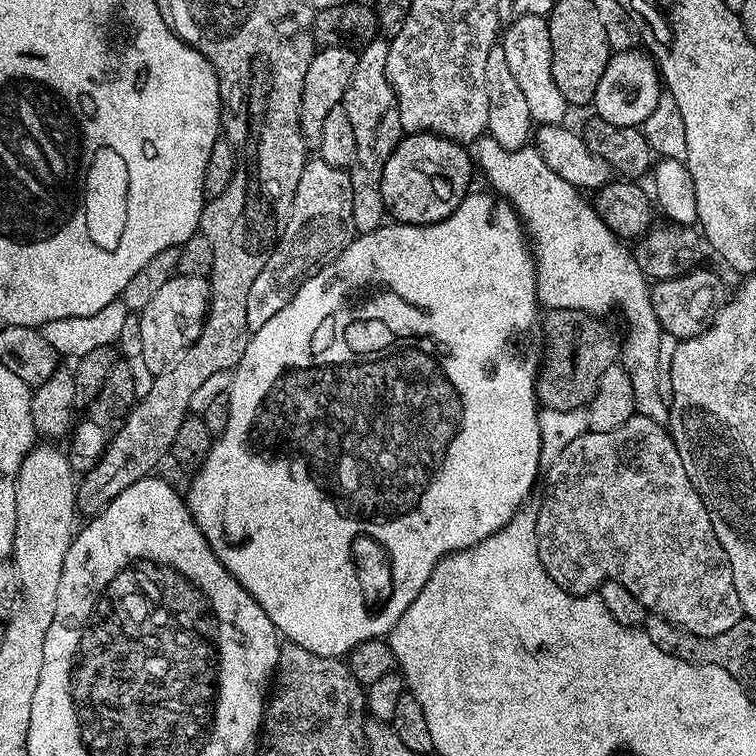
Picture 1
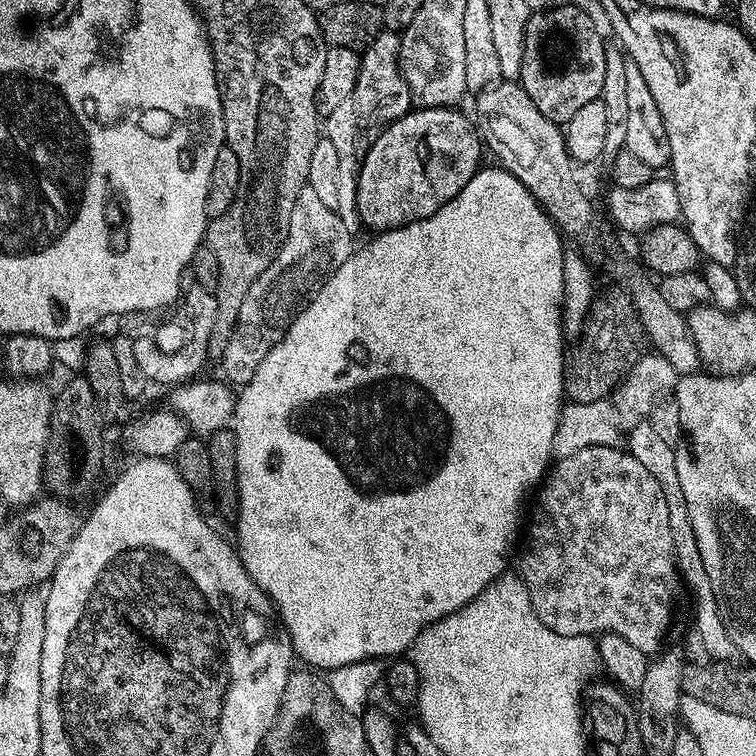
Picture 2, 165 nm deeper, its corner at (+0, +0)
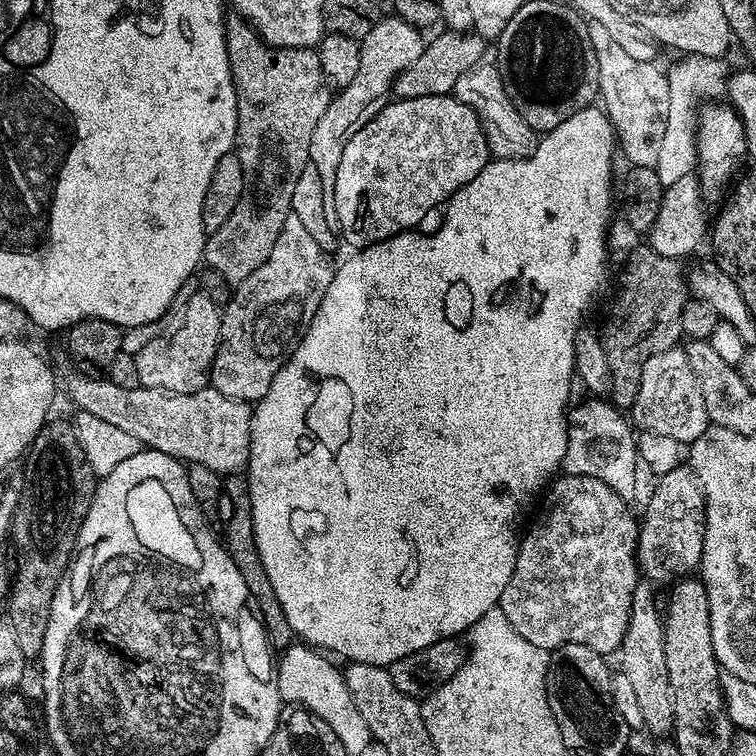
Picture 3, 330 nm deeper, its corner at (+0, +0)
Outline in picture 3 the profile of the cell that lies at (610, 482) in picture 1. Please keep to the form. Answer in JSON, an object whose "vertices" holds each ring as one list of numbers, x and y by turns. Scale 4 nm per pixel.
{"vertices":[[557,475,543,500,540,517,533,522,529,532,527,529,523,533,520,548,516,551,514,574,510,574,506,590,502,590,498,607,502,614,506,614,506,622,510,622,528,644,545,650,563,644,581,644,601,654,615,653,628,629,632,595,638,583,637,517,632,517,625,497,593,476]]}

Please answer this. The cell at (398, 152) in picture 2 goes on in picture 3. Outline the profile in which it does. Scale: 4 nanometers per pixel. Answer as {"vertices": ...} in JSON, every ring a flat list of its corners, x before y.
{"vertices":[[455,95,393,99,378,115,370,118,370,122,366,122,350,142,346,142,346,150,342,150,330,208,343,243,345,240,353,244,353,249,359,250,386,238,394,238,400,232,419,229,423,225,420,223,436,207,447,205,459,188,470,183,488,165,489,159,486,134,480,119]]}

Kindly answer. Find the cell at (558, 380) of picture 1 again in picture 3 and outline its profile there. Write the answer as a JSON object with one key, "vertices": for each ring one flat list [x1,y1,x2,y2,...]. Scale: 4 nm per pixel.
{"vertices":[[647,246,633,247,623,258,620,289,612,300,608,321,599,335,609,362,611,403,621,410,628,410,634,398,638,398,642,366,646,366,654,354,662,354,662,350,670,350,681,343,684,336,682,310,690,293,686,268,680,260,666,258,658,254,658,250]]}

